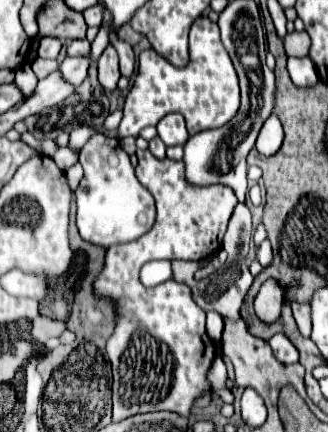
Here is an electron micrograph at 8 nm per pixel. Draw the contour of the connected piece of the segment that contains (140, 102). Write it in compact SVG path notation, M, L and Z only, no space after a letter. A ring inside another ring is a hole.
M198 17L190 27L190 63L184 69L172 67L154 49L146 49L138 55L138 73L126 95L124 119L118 127L120 139L136 137L144 127L156 125L168 113L182 113L188 125L188 133L200 133L226 125L240 107L238 75L230 61L230 55L220 43L218 25L208 17Z

